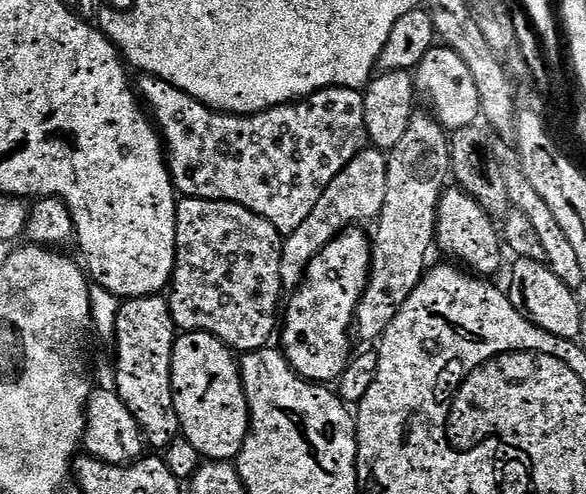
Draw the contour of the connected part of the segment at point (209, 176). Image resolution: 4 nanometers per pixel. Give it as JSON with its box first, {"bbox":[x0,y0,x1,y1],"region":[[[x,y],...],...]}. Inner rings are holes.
{"bbox":[142,80,366,235],"region":[[[151,80],[145,83],[144,93],[142,89],[142,97],[162,138],[162,145],[166,150],[168,172],[172,175],[172,183],[176,187],[177,194],[184,197],[201,197],[209,203],[229,201],[235,205],[241,205],[254,215],[265,217],[281,235],[293,233],[298,231],[298,227],[302,227],[306,215],[310,215],[310,211],[314,211],[318,199],[322,199],[324,189],[348,166],[350,159],[357,157],[360,150],[365,148],[366,145],[364,94],[358,89],[320,89],[317,93],[312,93],[295,103],[279,105],[273,109],[267,109],[264,113],[241,115],[239,113],[221,113],[215,109],[210,109],[207,105],[203,105],[202,102],[194,100],[190,95],[186,95],[182,90],[174,88],[169,81]]]}

